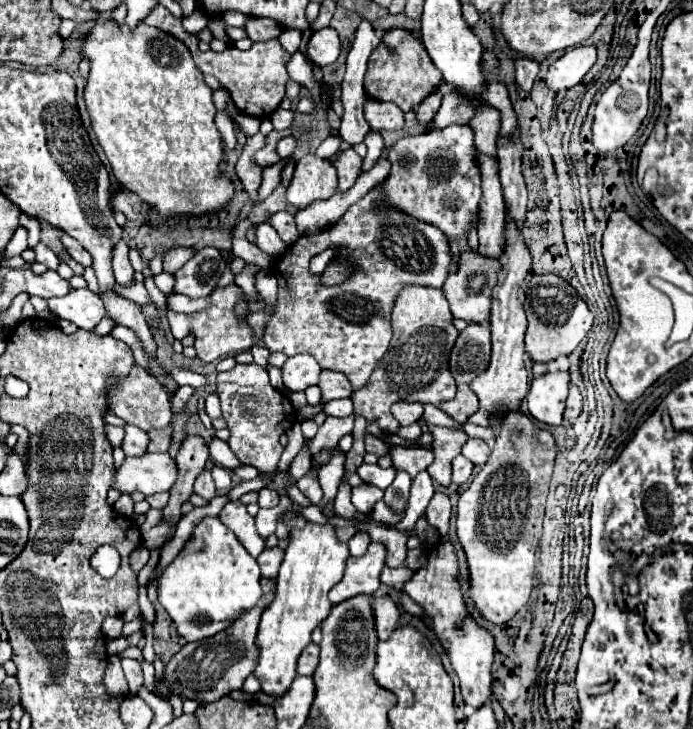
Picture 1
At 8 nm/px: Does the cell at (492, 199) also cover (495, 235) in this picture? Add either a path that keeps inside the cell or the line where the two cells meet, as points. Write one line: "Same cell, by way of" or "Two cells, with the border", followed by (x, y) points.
Same cell, by way of (491, 217)

